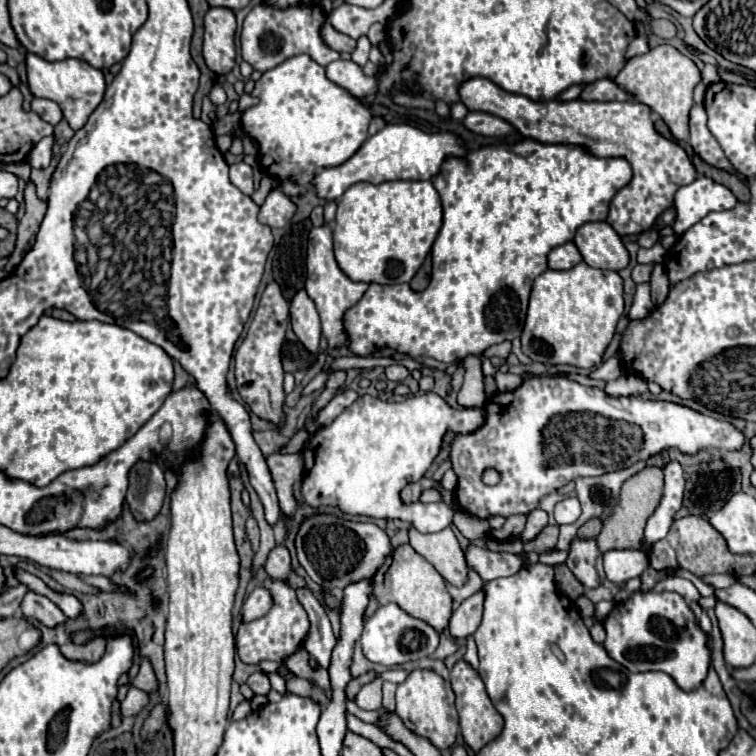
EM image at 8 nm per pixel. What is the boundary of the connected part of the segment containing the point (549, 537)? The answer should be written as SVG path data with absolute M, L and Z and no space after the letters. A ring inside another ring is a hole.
M548 525L544 527L544 531L530 543L524 543L524 551L536 551L536 553L550 553L554 551L558 541L558 527L556 525Z

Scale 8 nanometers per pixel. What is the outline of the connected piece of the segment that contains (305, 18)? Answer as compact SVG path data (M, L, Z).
M260 3L252 7L252 11L246 15L244 25L242 25L242 57L248 61L256 71L264 73L274 69L276 65L284 63L286 59L306 53L310 55L318 65L328 65L336 59L340 59L340 53L330 49L320 35L320 29L324 25L326 15L322 13L320 5L294 5L286 9L278 9L266 3Z

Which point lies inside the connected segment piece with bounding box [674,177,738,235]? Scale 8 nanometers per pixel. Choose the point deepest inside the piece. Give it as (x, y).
(694, 201)

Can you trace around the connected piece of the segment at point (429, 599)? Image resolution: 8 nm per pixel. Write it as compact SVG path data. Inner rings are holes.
M400 545L388 555L382 571L378 571L378 575L372 579L372 589L380 605L396 603L408 615L414 615L416 619L426 621L436 631L442 631L450 621L452 597L446 591L446 583L442 575L422 555L418 555L410 545Z

